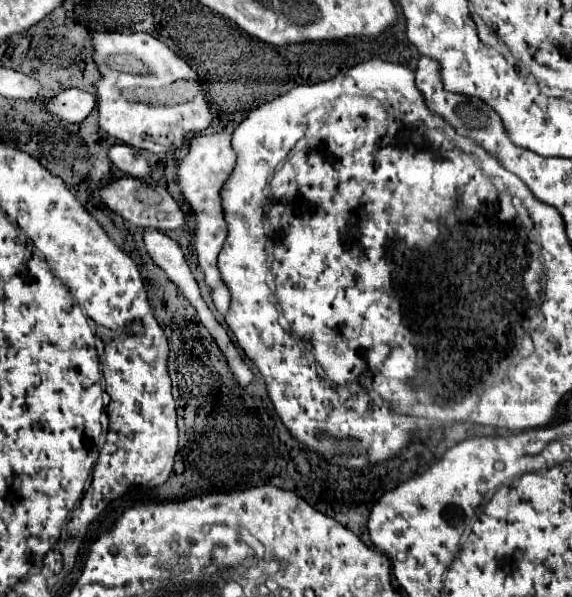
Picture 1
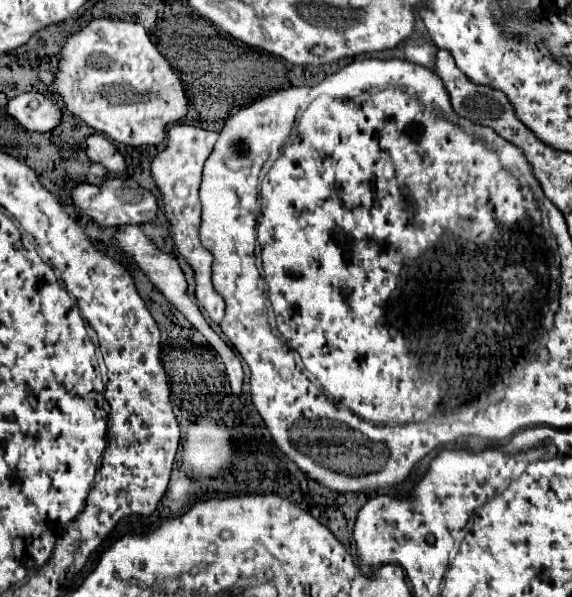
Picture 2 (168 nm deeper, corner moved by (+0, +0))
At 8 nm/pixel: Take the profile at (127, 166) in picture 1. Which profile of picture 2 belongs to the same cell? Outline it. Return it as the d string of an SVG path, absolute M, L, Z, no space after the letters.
M92 134L86 138L86 156L90 162L100 162L110 172L126 172L126 162L122 154L118 154L116 146L102 134Z

